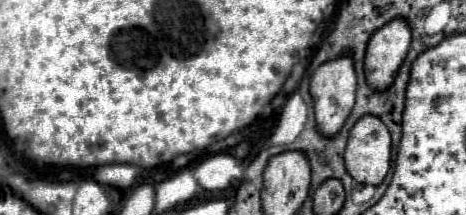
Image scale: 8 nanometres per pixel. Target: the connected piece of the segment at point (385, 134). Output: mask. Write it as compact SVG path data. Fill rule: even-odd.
M363 116L349 134L345 168L359 184L377 186L389 172L391 136L377 116Z

